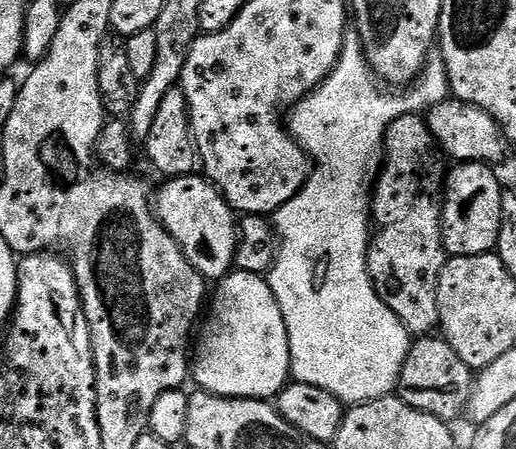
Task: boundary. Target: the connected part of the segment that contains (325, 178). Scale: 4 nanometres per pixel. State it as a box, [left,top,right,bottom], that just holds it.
[268,36,447,404]

